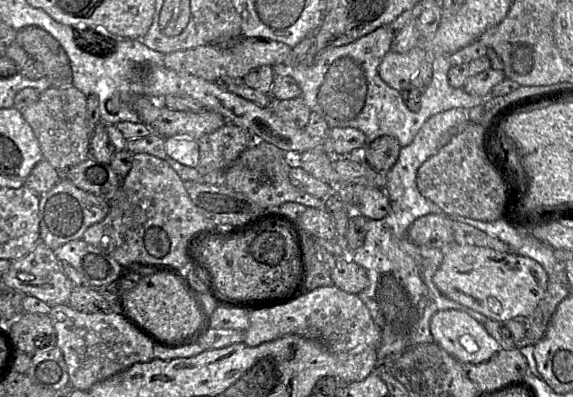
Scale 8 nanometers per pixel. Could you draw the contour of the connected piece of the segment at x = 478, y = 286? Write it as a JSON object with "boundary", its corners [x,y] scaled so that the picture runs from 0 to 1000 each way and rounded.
{"boundary":[[[794,612],[768,627],[773,630],[773,655],[754,698],[759,723],[780,751],[857,806],[885,811],[923,793],[951,743],[956,690],[928,650]]]}

